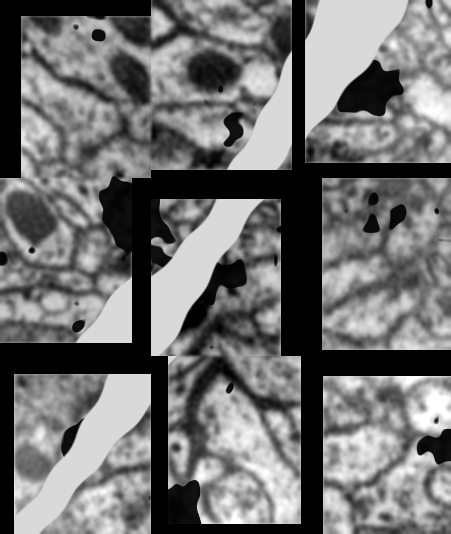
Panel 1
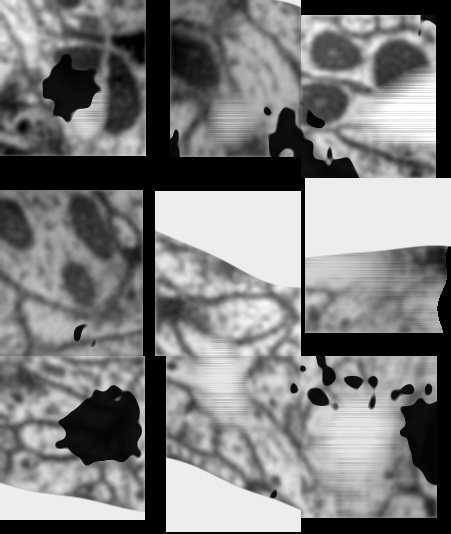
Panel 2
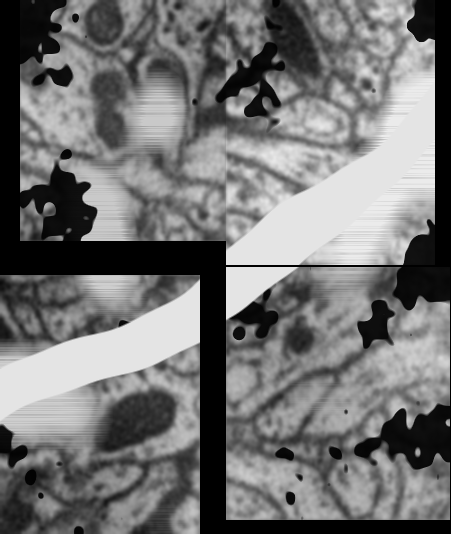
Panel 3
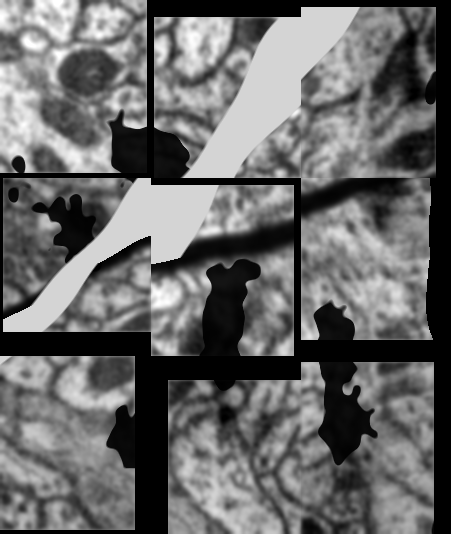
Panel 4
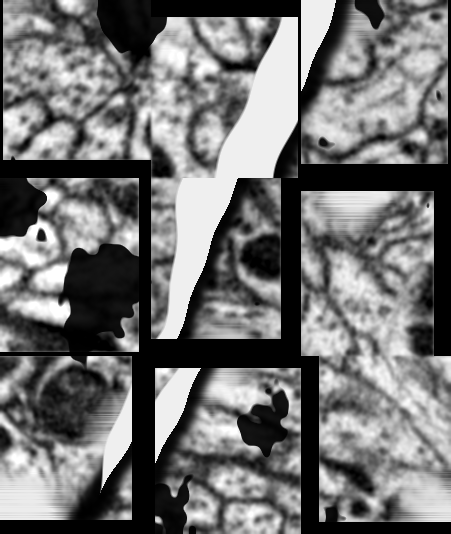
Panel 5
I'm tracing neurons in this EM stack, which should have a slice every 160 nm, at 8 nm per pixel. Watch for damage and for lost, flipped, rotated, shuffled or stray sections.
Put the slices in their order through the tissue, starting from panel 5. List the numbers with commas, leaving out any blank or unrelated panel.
5, 3, 1, 2, 4

